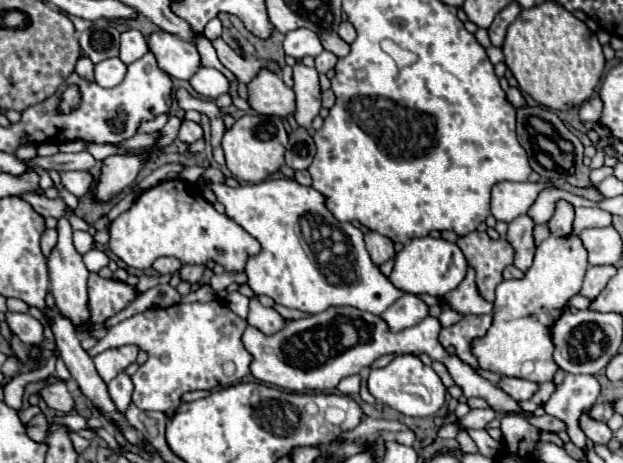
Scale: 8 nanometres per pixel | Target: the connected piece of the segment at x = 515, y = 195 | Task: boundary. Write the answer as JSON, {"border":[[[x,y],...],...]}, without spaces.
{"border":[[[502,181],[492,189],[492,215],[498,221],[510,223],[520,215],[526,215],[528,209],[534,205],[538,193],[547,187],[554,187],[548,183],[512,183]]]}

